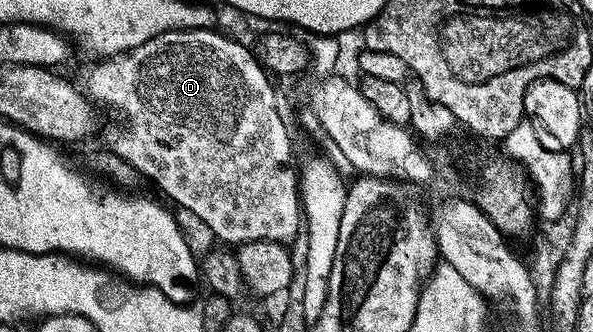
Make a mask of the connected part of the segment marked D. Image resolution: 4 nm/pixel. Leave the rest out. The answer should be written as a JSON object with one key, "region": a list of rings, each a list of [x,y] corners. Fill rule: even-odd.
{"region":[[[216,28],[207,30],[171,30],[162,32],[146,44],[128,50],[125,54],[115,55],[99,63],[82,81],[82,89],[97,107],[109,106],[118,117],[124,121],[124,127],[112,138],[111,153],[116,154],[126,164],[130,164],[133,171],[139,175],[149,174],[160,185],[161,190],[184,210],[189,210],[210,233],[224,242],[282,242],[292,244],[296,233],[302,230],[302,199],[300,197],[300,176],[298,166],[292,163],[292,138],[288,135],[288,126],[280,115],[280,98],[272,87],[273,79],[260,64],[259,57],[252,54],[240,42],[219,34]]]}

